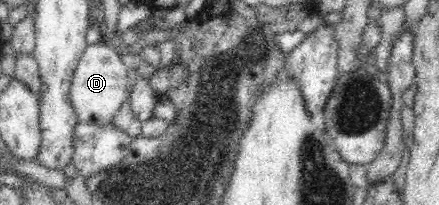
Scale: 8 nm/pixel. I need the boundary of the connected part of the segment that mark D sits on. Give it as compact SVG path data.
M108 43L88 44L73 71L69 89L69 100L77 114L77 121L98 125L112 123L113 117L128 97L127 74L128 69L123 63L123 56L119 56Z

